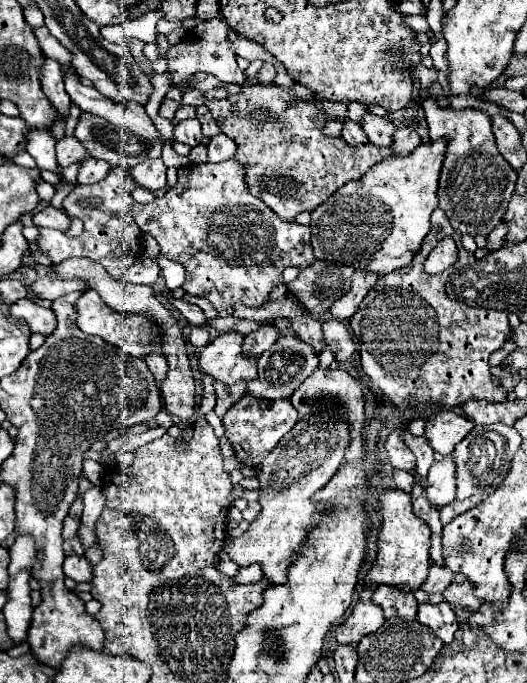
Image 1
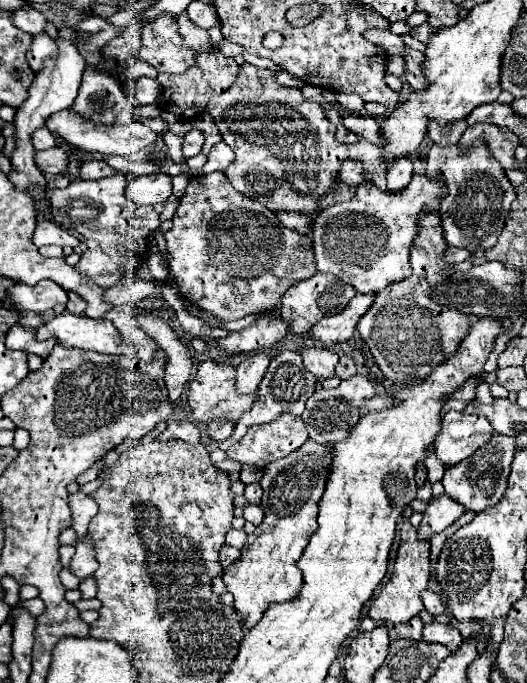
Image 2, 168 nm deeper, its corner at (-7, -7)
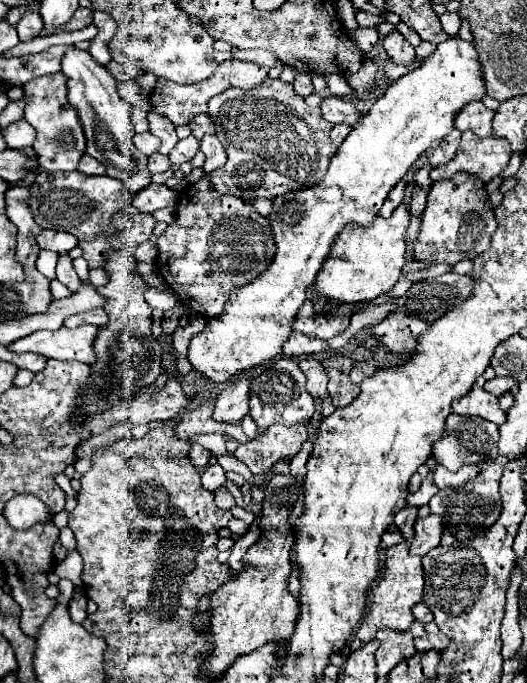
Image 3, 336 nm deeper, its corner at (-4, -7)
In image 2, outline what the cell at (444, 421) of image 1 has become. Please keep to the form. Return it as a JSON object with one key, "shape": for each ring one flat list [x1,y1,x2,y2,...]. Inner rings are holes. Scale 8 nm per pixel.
{"shape":[[448,412,442,418,442,428,434,440,436,456,444,464,454,466,476,452,476,448,484,446,492,434,494,430,482,414]]}

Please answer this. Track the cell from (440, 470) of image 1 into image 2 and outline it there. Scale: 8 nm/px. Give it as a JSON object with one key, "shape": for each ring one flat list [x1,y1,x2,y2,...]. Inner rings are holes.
{"shape":[[448,494,434,496,418,526,418,536,422,540,428,540,432,534,444,532,444,528,448,528,452,522,456,522,464,512,466,512,466,508,462,504,458,504,456,500,452,500]]}

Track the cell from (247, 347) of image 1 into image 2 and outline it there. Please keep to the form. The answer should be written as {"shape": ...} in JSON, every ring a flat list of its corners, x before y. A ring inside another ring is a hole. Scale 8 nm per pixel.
{"shape":[[256,352,256,354,248,354,240,364,238,364,238,374,236,374,236,386,238,392,242,394,254,394,266,368,270,364,270,356,264,352]]}

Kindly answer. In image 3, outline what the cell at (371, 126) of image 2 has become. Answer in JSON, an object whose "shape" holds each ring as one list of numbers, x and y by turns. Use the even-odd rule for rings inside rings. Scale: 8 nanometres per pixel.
{"shape":[[325,96,321,102,321,116,331,124,349,124,353,126,359,120,359,112,351,102,345,102,337,96]]}

